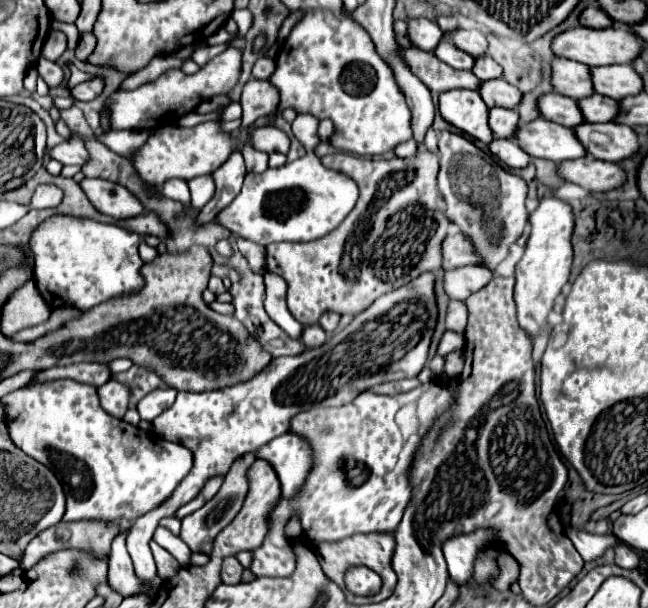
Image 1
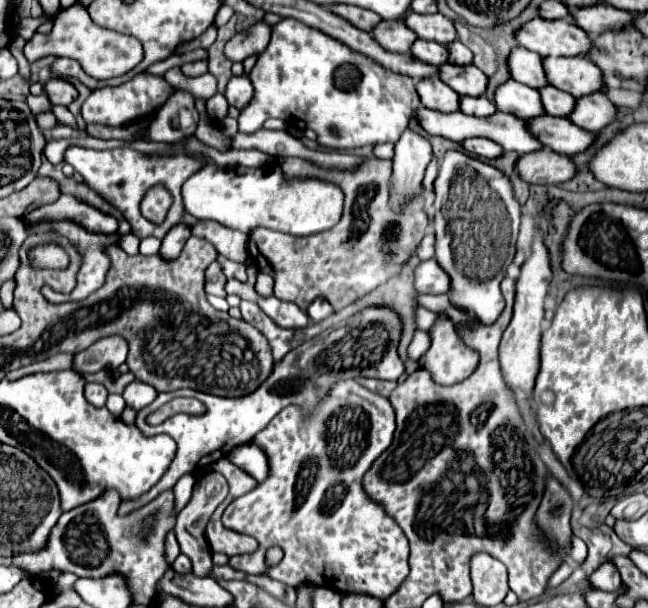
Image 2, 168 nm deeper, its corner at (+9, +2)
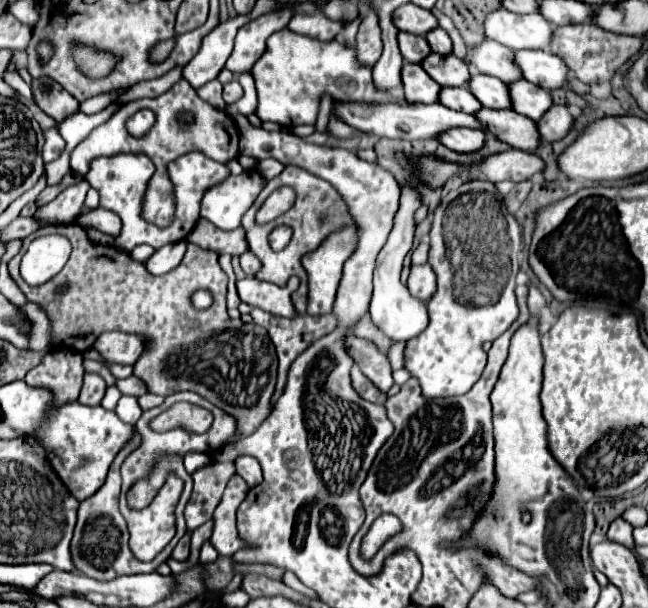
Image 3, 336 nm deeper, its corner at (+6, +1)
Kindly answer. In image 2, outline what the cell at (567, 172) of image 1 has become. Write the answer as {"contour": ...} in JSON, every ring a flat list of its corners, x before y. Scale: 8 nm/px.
{"contour":[[551,149,521,155,517,161,517,171,523,181,537,185,561,185,577,175,573,159]]}

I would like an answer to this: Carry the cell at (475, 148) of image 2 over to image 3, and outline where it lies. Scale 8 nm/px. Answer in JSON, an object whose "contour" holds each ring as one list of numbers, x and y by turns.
{"contour":[[454,128,454,130,446,130,446,134,442,134,442,138,438,138,444,146,448,146,450,150,456,152,474,152,478,148,482,148,484,144,484,134,478,130,466,130,466,128]]}

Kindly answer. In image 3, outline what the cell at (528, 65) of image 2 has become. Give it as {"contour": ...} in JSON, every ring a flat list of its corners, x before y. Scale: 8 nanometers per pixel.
{"contour":[[484,40,478,46,470,46,466,52,464,62,470,66,476,66,478,72,500,78,502,82,514,82,520,80,522,74,514,64,514,50,498,44]]}

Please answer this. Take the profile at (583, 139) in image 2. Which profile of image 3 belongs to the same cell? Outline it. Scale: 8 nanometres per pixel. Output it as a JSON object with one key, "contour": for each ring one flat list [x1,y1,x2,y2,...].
{"contour":[[478,110,478,114,474,114,478,118,478,122,482,122,482,126,486,126,486,130,490,130,490,134,494,134,500,142,506,142,512,148,518,150,534,150,540,146,540,134,536,128,536,122,516,114,514,110]]}

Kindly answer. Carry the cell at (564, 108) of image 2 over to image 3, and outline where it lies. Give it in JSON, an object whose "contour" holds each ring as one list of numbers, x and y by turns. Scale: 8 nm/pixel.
{"contour":[[526,80,510,82,508,90,510,90,512,110,516,110,518,114,524,114,528,118,538,120,552,106,550,92,540,86,534,86,532,82,526,82]]}

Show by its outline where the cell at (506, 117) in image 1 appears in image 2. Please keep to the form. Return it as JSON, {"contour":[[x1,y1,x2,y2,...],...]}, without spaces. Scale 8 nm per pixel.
{"contour":[[461,97,461,111,475,117,489,117,491,113,497,113,495,103,487,97]]}

